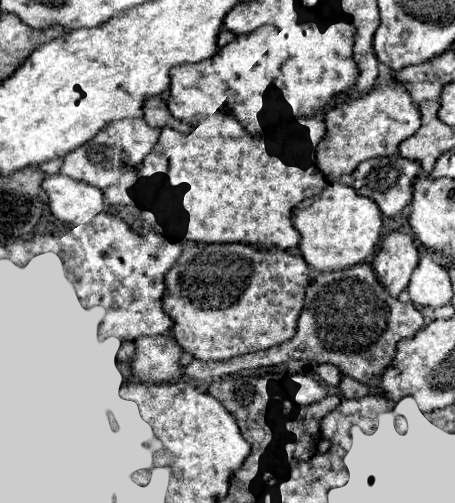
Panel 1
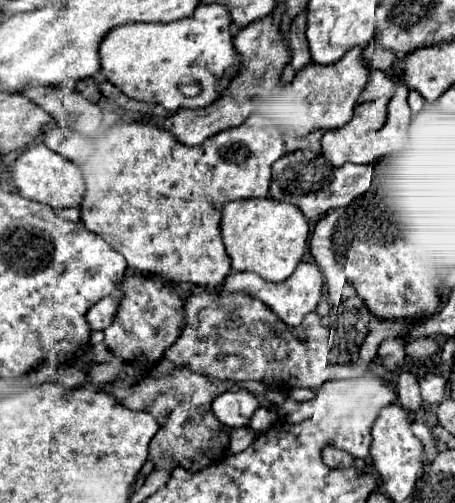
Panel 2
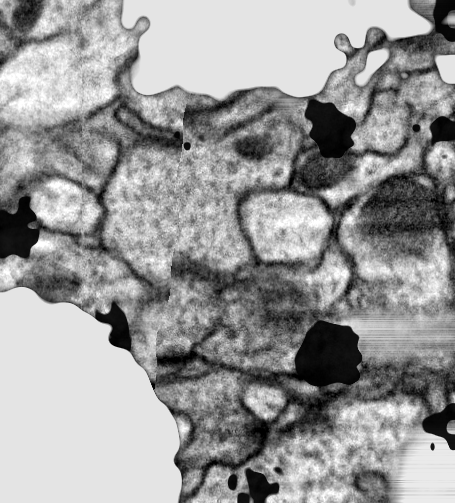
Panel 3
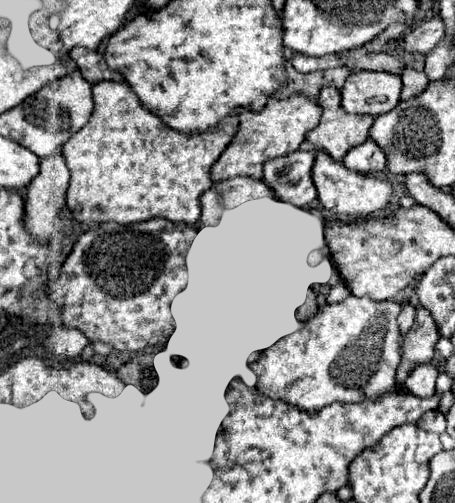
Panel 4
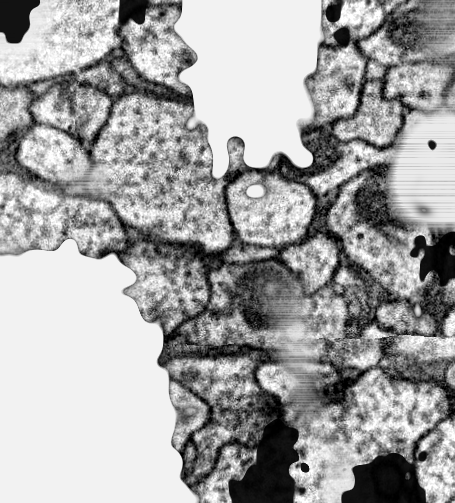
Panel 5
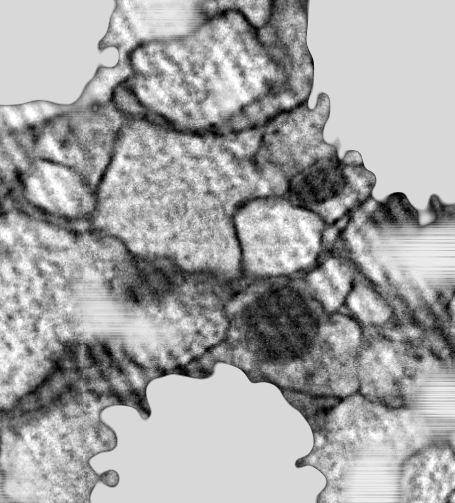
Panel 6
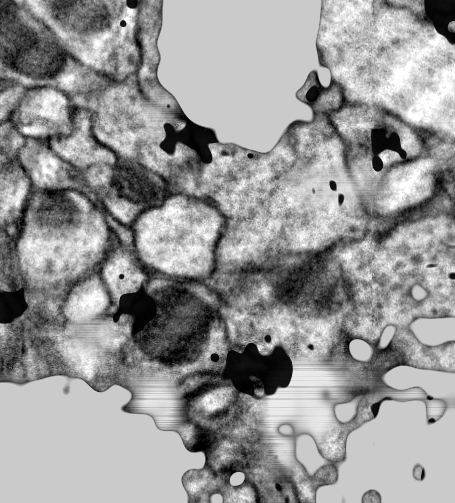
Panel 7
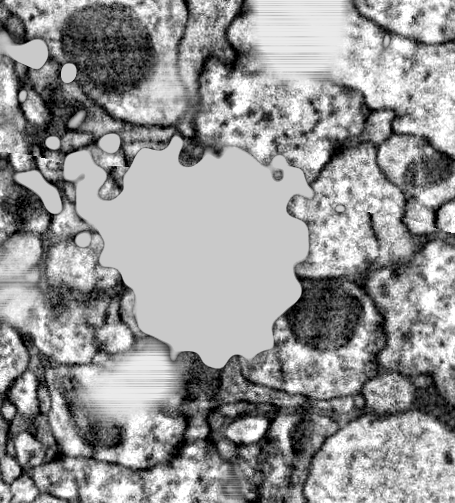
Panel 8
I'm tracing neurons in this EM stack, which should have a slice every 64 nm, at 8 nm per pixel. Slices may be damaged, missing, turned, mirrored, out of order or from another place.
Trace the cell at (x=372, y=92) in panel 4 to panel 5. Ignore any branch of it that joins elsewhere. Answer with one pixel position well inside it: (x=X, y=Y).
(x=421, y=87)

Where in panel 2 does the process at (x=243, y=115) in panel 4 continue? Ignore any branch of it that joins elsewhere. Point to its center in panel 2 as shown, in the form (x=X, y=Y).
(x=321, y=98)

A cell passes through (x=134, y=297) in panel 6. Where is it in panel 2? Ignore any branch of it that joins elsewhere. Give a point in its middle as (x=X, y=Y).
(x=151, y=314)

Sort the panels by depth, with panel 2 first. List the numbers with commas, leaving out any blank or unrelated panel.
2, 3, 5, 6, 7, 1, 8, 4

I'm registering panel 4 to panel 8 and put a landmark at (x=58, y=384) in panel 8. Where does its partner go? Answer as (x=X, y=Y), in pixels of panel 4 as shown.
(x=391, y=317)

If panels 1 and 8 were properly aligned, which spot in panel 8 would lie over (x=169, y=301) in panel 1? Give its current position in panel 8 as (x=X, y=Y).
(x=370, y=336)

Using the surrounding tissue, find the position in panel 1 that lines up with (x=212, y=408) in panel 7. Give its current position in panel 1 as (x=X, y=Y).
(x=309, y=399)

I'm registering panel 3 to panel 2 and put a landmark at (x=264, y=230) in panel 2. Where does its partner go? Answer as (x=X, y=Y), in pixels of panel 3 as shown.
(x=289, y=223)

